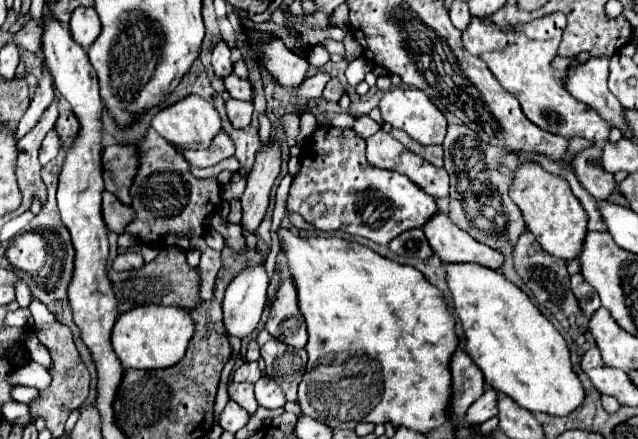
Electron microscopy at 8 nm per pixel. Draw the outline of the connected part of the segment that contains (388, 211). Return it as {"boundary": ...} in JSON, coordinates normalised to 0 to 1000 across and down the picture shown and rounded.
{"boundary":[[[497,289],[484,312],[484,339],[475,339],[472,390],[456,417],[450,485],[439,517],[467,535],[469,522],[453,508],[453,490],[469,485],[478,503],[500,513],[506,526],[534,522],[594,558],[610,558],[613,544],[632,526],[663,517],[685,485],[682,453],[660,440],[635,399],[578,380],[572,362],[572,317],[553,294],[531,294],[531,303],[516,298],[519,289]]]}

